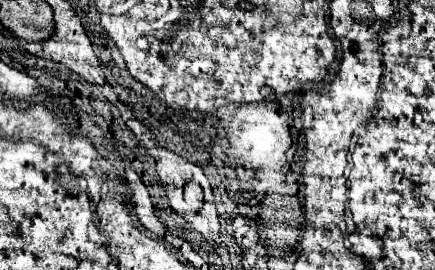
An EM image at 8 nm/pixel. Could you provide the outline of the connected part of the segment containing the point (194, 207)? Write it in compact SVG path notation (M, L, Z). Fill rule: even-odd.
M188 181L184 187L183 193L184 200L186 201L186 209L184 214L178 215L196 215L204 205L203 191L194 181Z

